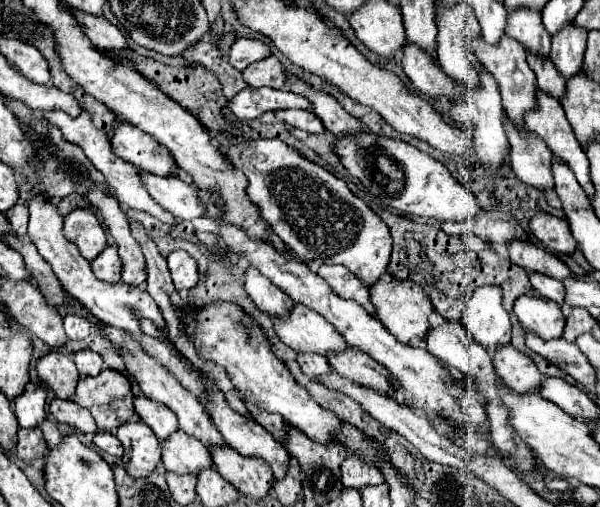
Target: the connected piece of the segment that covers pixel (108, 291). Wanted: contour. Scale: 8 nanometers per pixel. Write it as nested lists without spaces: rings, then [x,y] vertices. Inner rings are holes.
[[[20,174],[16,176],[16,182],[18,182],[18,194],[20,194],[20,200],[24,200],[28,204],[28,210],[30,210],[30,222],[28,222],[28,236],[30,240],[34,242],[34,246],[38,248],[40,256],[52,266],[58,282],[62,284],[62,288],[72,294],[74,298],[78,298],[98,320],[110,324],[110,326],[116,326],[116,328],[122,328],[126,330],[134,340],[138,340],[142,344],[142,348],[146,352],[150,352],[156,360],[160,360],[164,366],[168,366],[168,370],[196,396],[196,398],[202,398],[204,396],[204,386],[198,382],[196,374],[190,372],[188,364],[184,360],[180,360],[176,356],[178,350],[166,346],[166,340],[156,340],[156,338],[150,338],[146,336],[142,330],[140,330],[140,324],[138,324],[138,318],[144,316],[144,318],[150,318],[158,330],[164,330],[162,336],[168,338],[168,328],[164,324],[164,318],[156,306],[156,302],[150,298],[150,294],[146,294],[144,288],[140,286],[128,286],[128,284],[110,284],[110,282],[102,282],[94,276],[92,268],[90,268],[90,262],[86,258],[82,258],[82,254],[78,252],[78,248],[66,240],[64,236],[64,230],[62,230],[62,216],[56,208],[54,202],[50,202],[42,192],[36,192],[26,178],[22,178]]]

